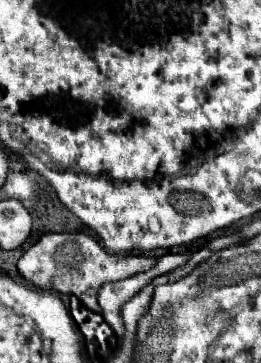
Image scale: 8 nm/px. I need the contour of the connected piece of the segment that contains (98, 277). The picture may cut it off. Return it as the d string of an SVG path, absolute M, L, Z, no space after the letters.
M64 232L64 234L44 234L34 246L30 246L24 256L18 260L18 272L38 288L54 288L62 294L74 294L88 310L100 312L96 294L98 288L106 282L124 280L136 272L152 268L154 258L134 256L134 254L112 254L106 252L98 240L82 232Z

